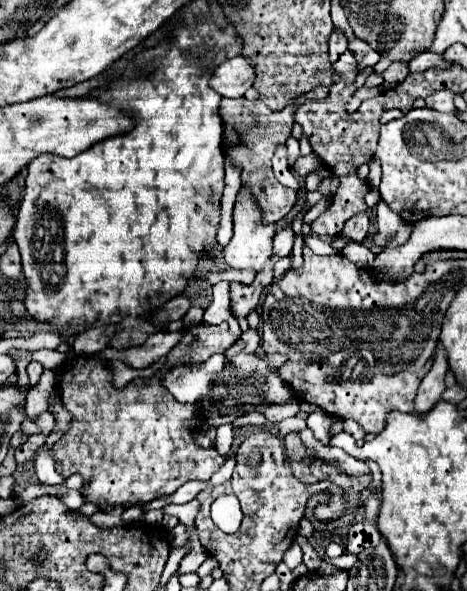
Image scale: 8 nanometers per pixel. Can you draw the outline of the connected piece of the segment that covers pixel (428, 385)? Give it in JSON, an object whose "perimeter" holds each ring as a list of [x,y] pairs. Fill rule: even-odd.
{"perimeter":[[[439,347],[431,371],[425,375],[425,379],[419,385],[419,391],[415,397],[415,409],[413,409],[415,413],[425,415],[427,411],[431,411],[441,401],[441,393],[445,391],[443,379],[445,379],[447,369],[449,369],[449,365],[445,359],[445,351]]]}

